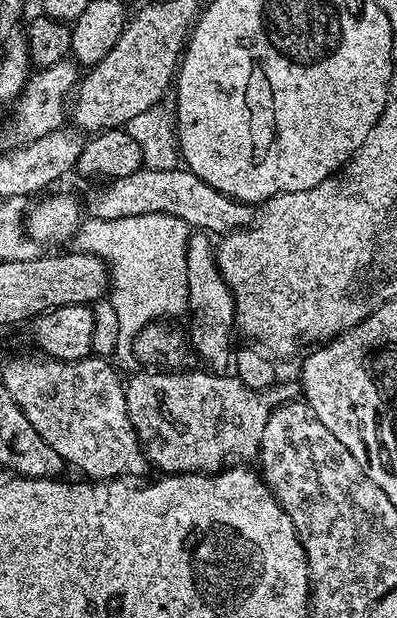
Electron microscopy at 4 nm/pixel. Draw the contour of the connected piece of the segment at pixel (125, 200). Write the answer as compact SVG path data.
M177 168L168 171L141 169L132 176L115 178L105 184L98 184L94 191L84 198L84 210L91 218L120 220L122 217L144 216L145 214L167 214L178 217L191 231L211 230L217 236L225 236L254 225L255 207L241 202L200 180L192 171Z

